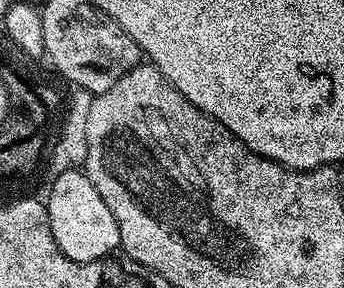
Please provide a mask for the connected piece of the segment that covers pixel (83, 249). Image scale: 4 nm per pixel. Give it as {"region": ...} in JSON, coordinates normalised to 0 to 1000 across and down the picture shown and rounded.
{"region":[[[206,587],[174,604],[154,660],[157,778],[163,847],[192,889],[230,913],[276,913],[282,899],[311,899],[349,854],[343,781],[331,767],[331,740],[308,726],[308,698],[285,684],[285,656],[262,628],[241,590]]]}

